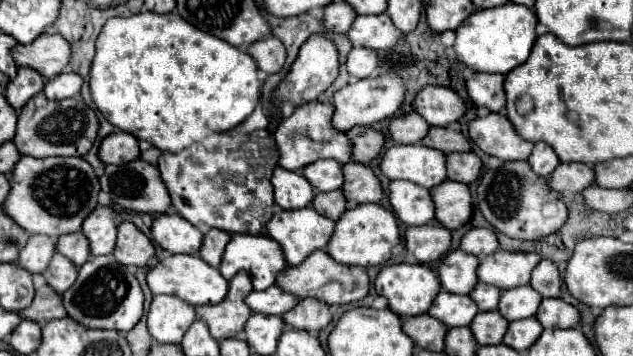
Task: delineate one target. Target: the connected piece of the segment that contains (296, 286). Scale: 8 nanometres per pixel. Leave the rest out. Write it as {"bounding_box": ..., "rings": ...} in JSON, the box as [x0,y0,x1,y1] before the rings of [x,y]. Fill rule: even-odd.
{"bounding_box":[276,251,370,305],"rings":[[[312,251],[300,265],[286,267],[282,273],[278,273],[276,285],[280,289],[284,289],[286,293],[296,295],[298,299],[312,297],[326,305],[346,305],[346,303],[358,301],[358,299],[366,297],[368,287],[370,287],[366,269],[338,265],[326,251]],[[308,293],[316,293],[316,295],[308,295]]]}

